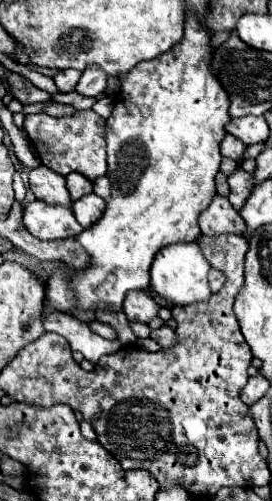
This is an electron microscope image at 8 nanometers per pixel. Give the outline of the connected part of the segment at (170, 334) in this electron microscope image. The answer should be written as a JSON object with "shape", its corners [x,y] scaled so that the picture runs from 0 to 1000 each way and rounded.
{"shape":[[[599,649],[599,653],[570,657],[570,661],[555,661],[555,677],[577,681],[599,697],[621,697],[643,685],[643,661],[629,653]]]}

